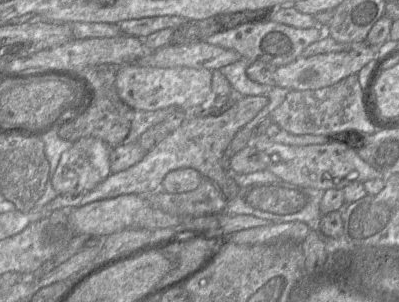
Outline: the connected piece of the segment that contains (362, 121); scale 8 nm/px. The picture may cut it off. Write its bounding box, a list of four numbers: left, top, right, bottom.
[270,74,375,141]

